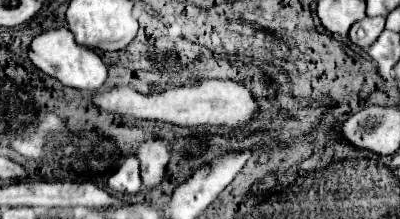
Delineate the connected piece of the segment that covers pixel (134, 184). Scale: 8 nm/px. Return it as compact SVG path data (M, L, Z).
M136 156L124 160L124 164L108 178L108 186L122 194L136 194L142 188L140 182L140 164Z

